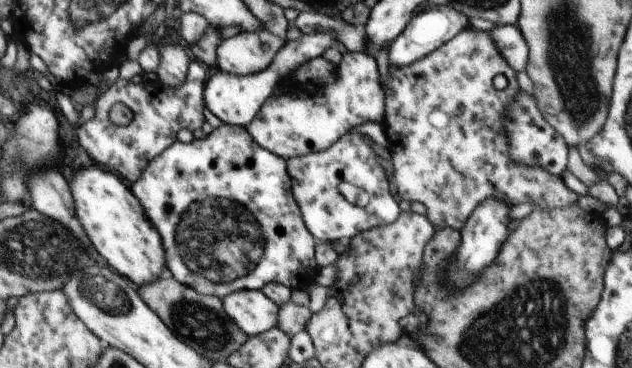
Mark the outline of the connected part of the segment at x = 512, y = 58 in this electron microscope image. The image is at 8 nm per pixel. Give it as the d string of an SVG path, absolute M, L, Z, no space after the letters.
M498 25L489 31L489 35L511 69L516 72L525 70L529 53L526 41L517 27Z

